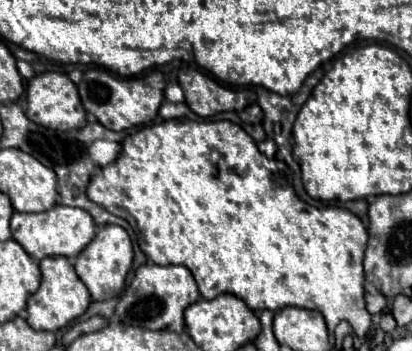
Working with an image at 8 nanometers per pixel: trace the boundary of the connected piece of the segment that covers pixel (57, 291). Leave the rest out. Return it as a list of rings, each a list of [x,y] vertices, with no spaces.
[[[45,257],[39,263],[39,269],[41,285],[27,301],[27,323],[37,331],[59,331],[87,311],[91,295],[85,283],[77,277],[73,265],[65,257]]]

